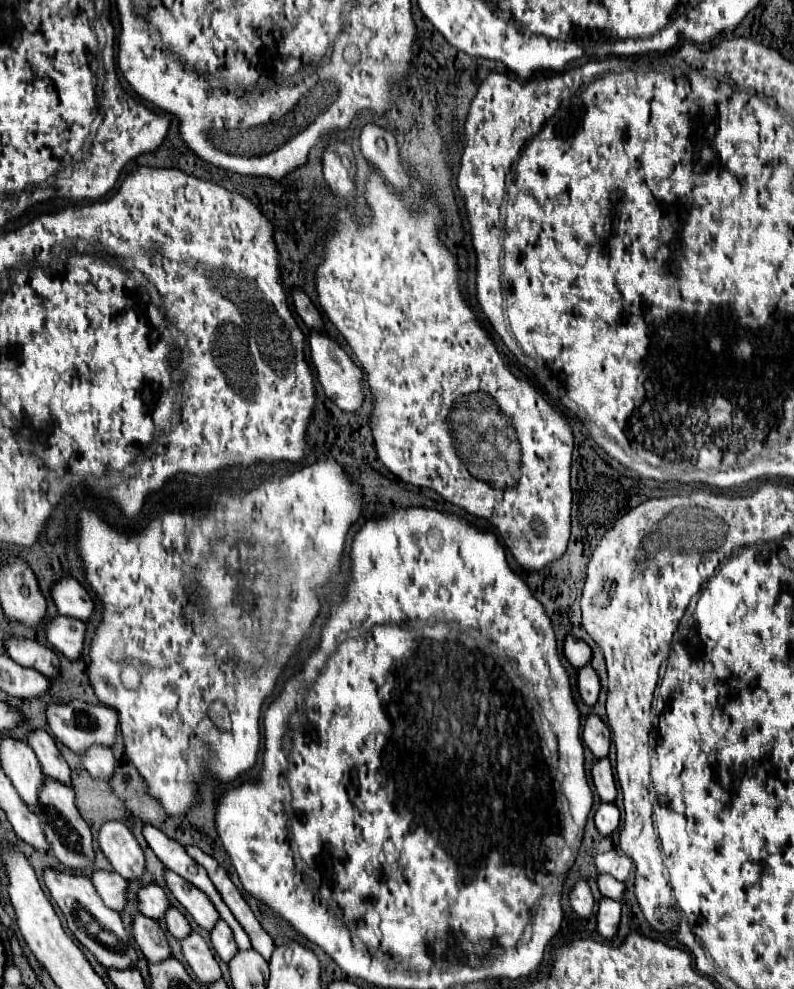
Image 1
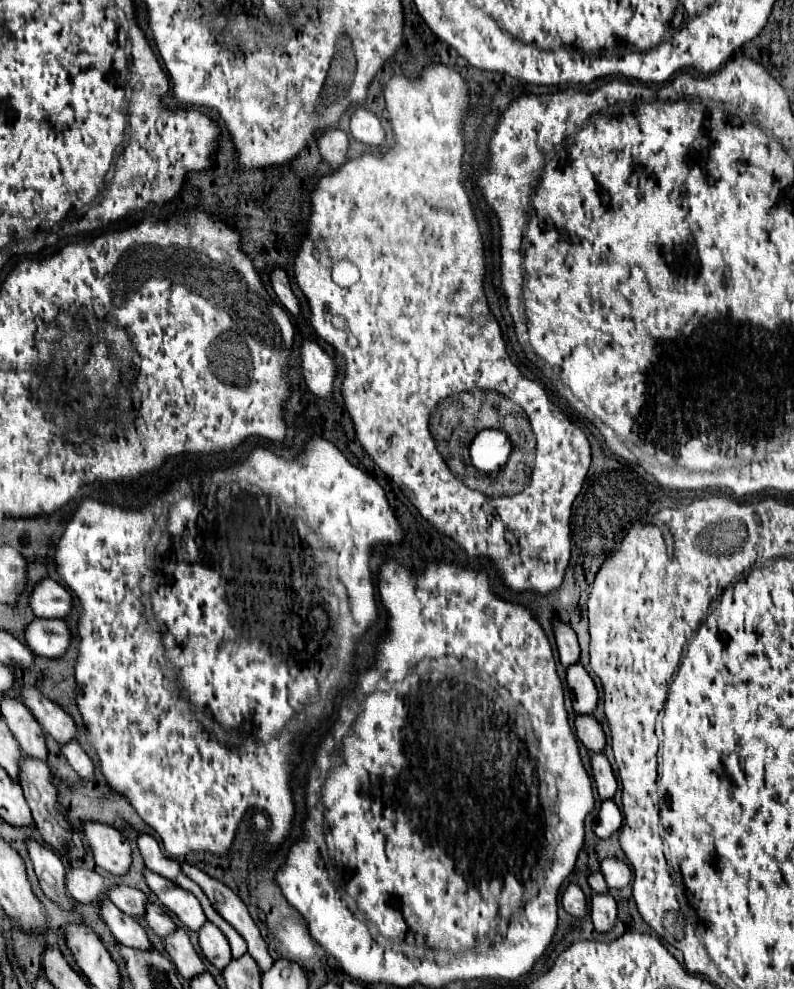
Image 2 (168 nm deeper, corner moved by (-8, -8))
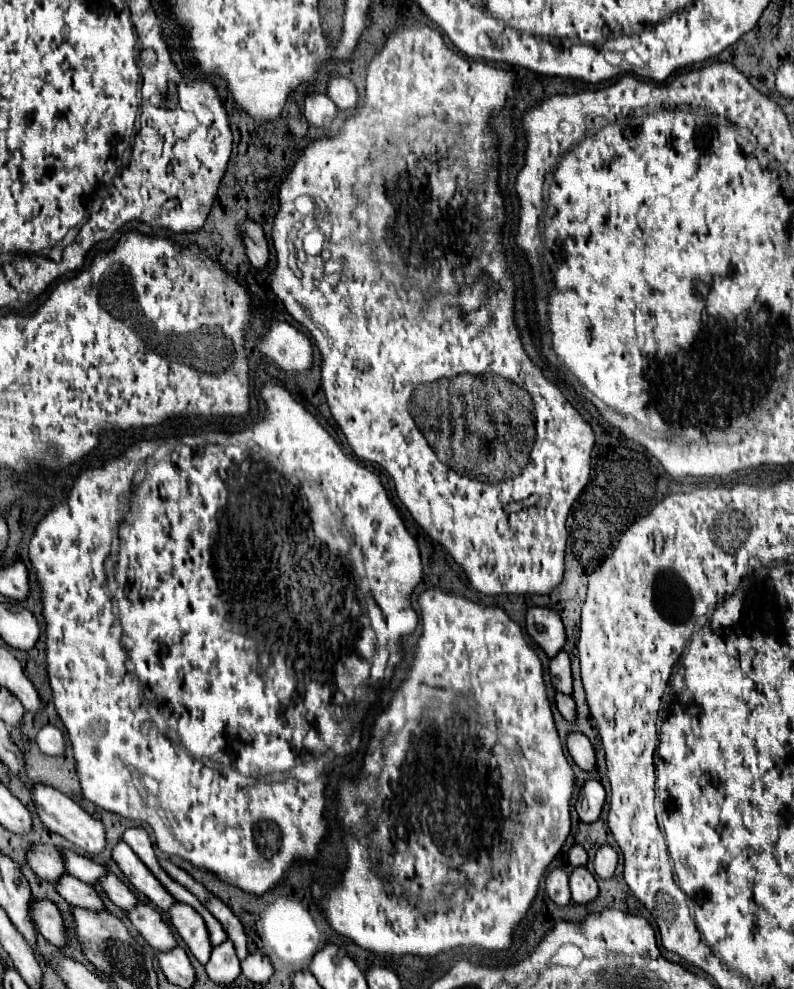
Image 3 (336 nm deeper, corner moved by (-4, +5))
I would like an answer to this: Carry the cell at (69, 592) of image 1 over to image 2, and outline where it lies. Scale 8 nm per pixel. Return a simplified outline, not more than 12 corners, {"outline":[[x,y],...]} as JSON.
{"outline":[[42,579],[30,595],[36,617],[70,615],[70,593]]}

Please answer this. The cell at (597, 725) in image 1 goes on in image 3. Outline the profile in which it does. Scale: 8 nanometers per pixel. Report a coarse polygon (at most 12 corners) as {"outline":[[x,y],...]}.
{"outline":[[556,694],[556,706],[568,722],[578,720],[572,696]]}

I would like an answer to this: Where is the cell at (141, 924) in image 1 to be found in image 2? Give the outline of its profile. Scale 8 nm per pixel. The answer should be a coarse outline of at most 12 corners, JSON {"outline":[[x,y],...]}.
{"outline":[[110,899],[98,911],[118,943],[152,949],[144,927]]}

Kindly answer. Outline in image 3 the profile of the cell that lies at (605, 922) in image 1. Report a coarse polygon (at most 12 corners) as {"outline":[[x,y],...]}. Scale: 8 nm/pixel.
{"outline":[[588,868],[570,874],[576,904],[588,904],[598,896],[598,882]]}

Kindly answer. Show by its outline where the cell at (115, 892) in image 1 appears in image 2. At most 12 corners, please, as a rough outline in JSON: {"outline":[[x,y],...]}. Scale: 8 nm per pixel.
{"outline":[[90,869],[66,873],[68,895],[80,903],[98,901],[104,879]]}

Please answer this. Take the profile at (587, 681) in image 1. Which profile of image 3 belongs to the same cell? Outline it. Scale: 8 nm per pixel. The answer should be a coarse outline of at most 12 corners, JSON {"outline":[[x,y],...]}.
{"outline":[[566,650],[552,658],[558,692],[572,694],[572,666]]}

